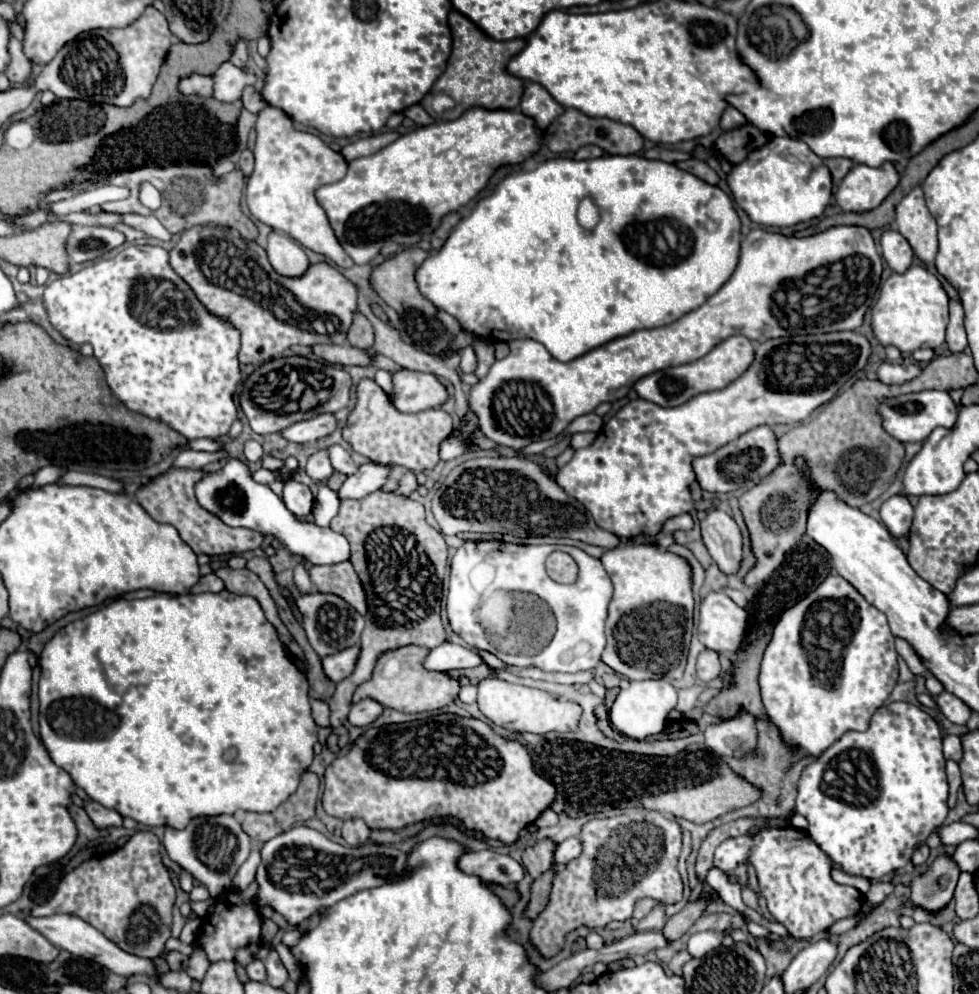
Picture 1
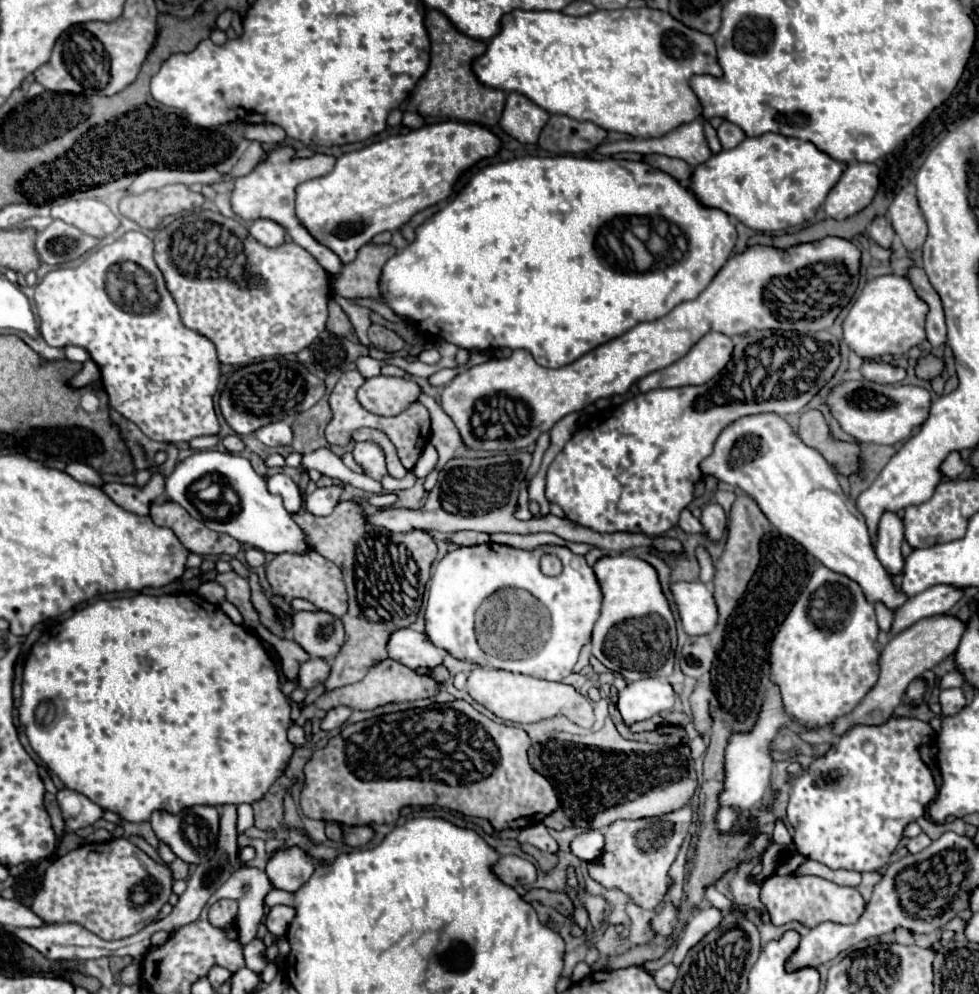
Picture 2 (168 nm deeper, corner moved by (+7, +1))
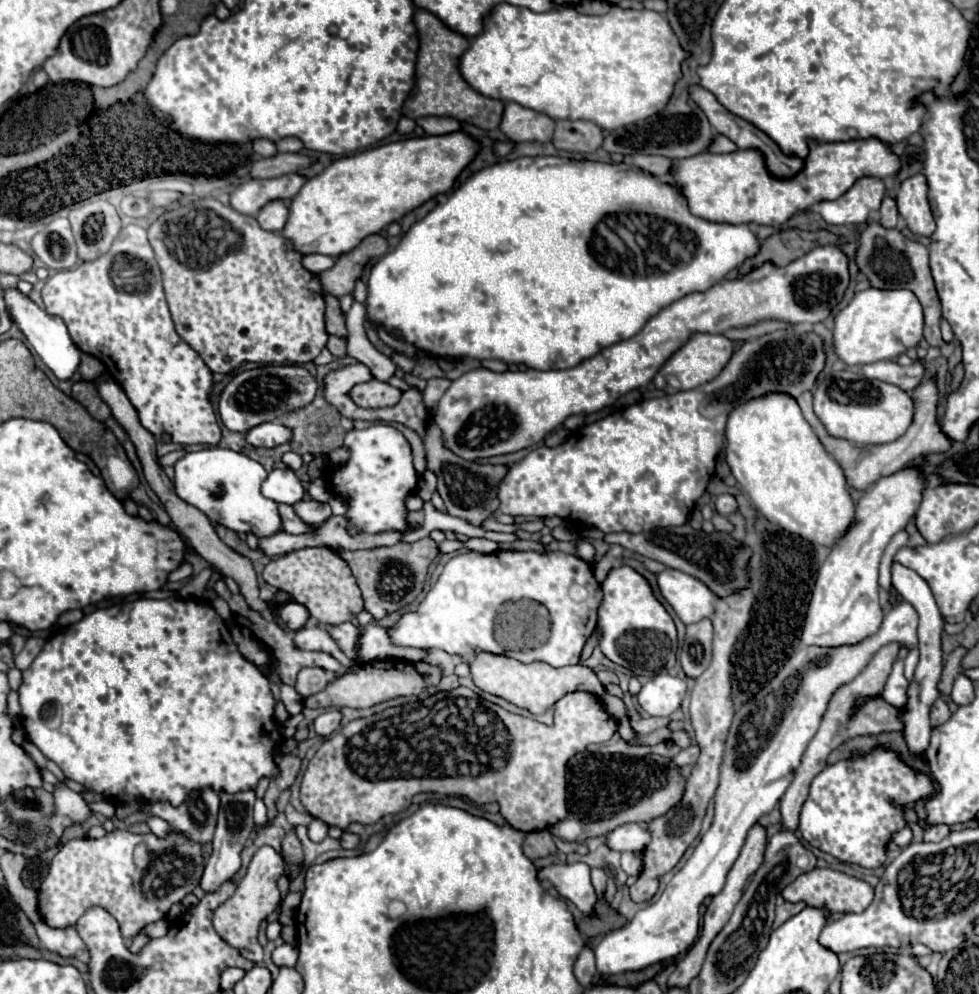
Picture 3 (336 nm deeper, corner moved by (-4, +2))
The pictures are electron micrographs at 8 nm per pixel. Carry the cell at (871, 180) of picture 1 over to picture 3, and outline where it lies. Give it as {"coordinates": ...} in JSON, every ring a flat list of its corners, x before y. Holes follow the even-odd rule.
{"coordinates":[[864,176,842,194,838,200,820,202,818,212,828,224,864,224,872,212,876,212,886,196,882,178]]}

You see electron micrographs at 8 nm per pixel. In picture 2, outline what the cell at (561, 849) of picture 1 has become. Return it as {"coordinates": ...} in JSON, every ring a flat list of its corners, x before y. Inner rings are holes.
{"coordinates":[[587,831,583,835,579,835,573,843,571,843,571,851,581,857,583,861,593,861,603,853,605,847,605,835,603,831]]}

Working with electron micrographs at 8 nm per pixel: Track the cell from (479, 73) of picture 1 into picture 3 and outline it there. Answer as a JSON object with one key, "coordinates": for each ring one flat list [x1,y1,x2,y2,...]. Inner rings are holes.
{"coordinates":[[416,10,414,24,420,34,420,52,418,52,418,64,416,64,418,80,414,88,414,98,410,94,410,98,404,102,404,108,402,108,404,116,410,116,410,118,450,116,462,122,472,122,484,130,498,128,500,118,504,114,504,102,482,96,460,74,460,58,470,46,468,38,450,30,438,16,434,16,428,10]]}

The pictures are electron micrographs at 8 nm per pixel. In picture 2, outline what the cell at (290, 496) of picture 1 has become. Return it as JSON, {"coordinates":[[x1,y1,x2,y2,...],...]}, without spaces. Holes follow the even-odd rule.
{"coordinates":[[275,473,267,477,267,491,273,495,279,495,283,499,283,507,289,513,297,513,301,509,301,491,287,475]]}

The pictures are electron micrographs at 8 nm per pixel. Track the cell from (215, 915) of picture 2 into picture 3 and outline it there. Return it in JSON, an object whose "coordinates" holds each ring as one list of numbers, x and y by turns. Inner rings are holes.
{"coordinates":[[262,846,252,858,248,866,248,874,238,882,234,896,228,898,214,912,214,930,230,946,234,946,244,958,248,958,254,964,260,964,264,960,264,950,258,944,258,928,260,928,260,922,280,904,280,892,276,888,276,880,282,872,284,872,282,856,274,848]]}

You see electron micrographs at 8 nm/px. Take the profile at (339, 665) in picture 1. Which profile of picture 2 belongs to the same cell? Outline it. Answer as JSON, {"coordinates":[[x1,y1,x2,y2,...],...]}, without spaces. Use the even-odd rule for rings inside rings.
{"coordinates":[[309,659,299,669,297,685,301,685,301,689,313,689,315,685,325,683,327,677,329,677,329,663,323,659]]}

